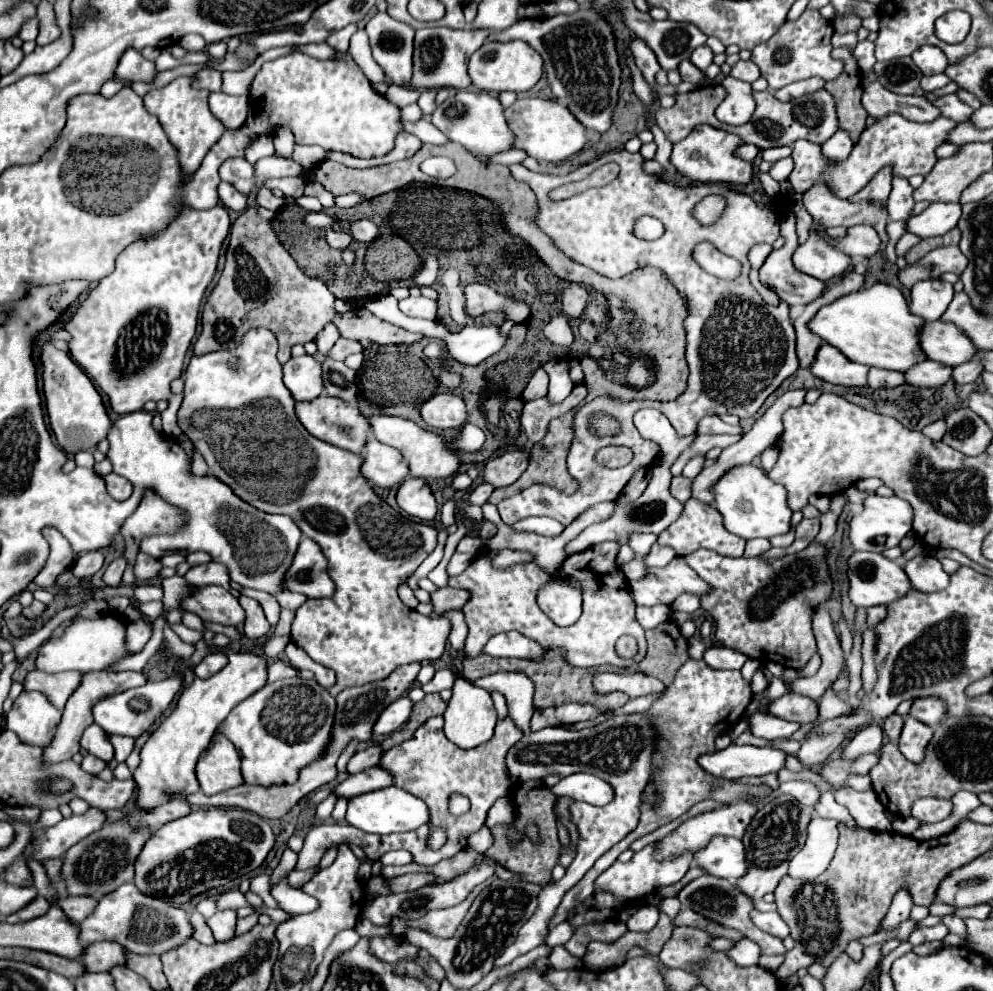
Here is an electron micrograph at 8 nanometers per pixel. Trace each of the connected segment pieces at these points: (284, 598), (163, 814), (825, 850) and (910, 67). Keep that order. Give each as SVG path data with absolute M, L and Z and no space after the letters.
M279 592L277 596L277 602L281 608L287 608L287 610L297 610L307 598L303 594L291 594L291 592Z
M171 800L151 812L139 812L139 810L133 810L129 814L129 820L133 826L153 826L153 828L161 828L163 824L171 822L171 820L177 820L177 818L183 818L191 812L191 806L185 802L185 800Z
M813 818L807 826L807 840L803 850L791 860L789 876L801 880L815 880L827 870L837 848L837 820Z
M909 56L887 60L887 62L875 62L873 70L881 86L885 86L889 92L925 96L929 100L935 98L935 92L923 92L923 88L919 88L919 80L923 74L919 72L919 68Z

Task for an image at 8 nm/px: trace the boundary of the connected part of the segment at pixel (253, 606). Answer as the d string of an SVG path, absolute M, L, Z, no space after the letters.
M239 596L239 604L243 606L245 610L245 636L251 638L251 640L257 640L265 634L269 634L271 626L263 614L263 608L257 600L253 598L247 598L247 596Z

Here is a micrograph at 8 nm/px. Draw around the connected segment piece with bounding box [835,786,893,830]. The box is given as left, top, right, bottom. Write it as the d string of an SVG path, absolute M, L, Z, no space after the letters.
M843 786L835 792L835 798L839 804L843 804L849 814L855 818L857 824L869 830L893 830L889 818L885 816L885 808L875 796L873 790L857 792L849 786Z

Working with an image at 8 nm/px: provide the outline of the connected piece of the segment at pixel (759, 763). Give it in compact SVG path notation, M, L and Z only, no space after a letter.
M731 744L725 750L701 756L699 764L715 776L737 780L745 776L765 776L771 772L779 772L787 756L789 756L787 752L771 746L757 748Z

